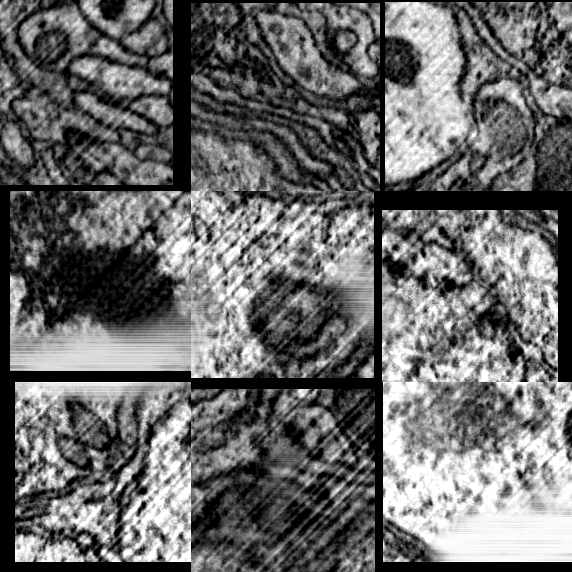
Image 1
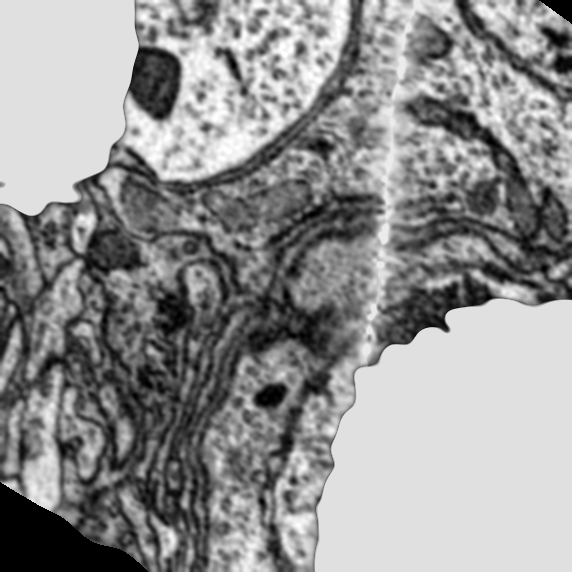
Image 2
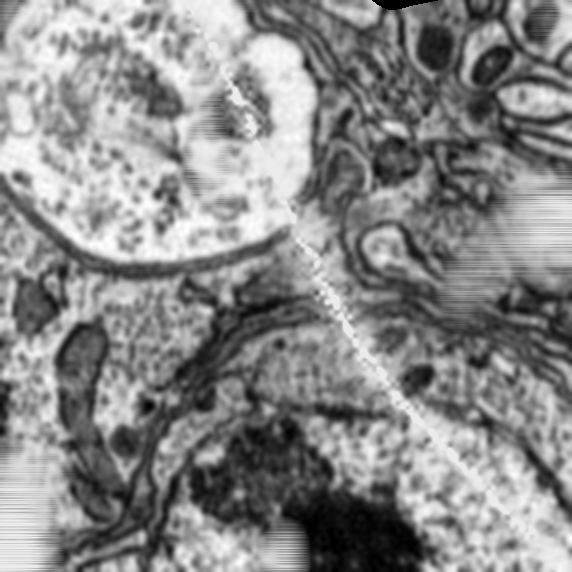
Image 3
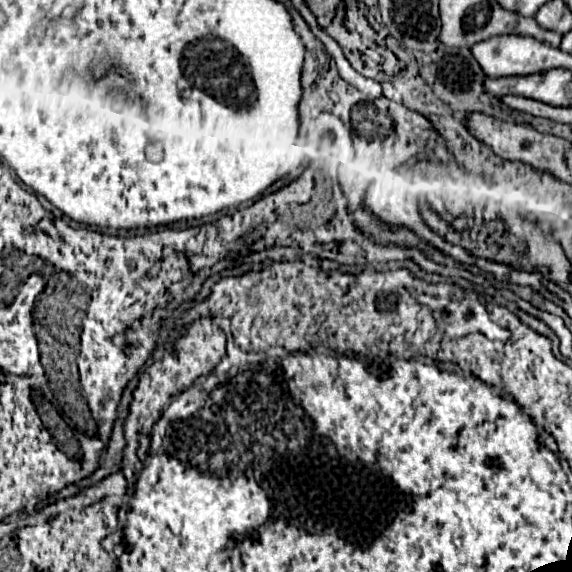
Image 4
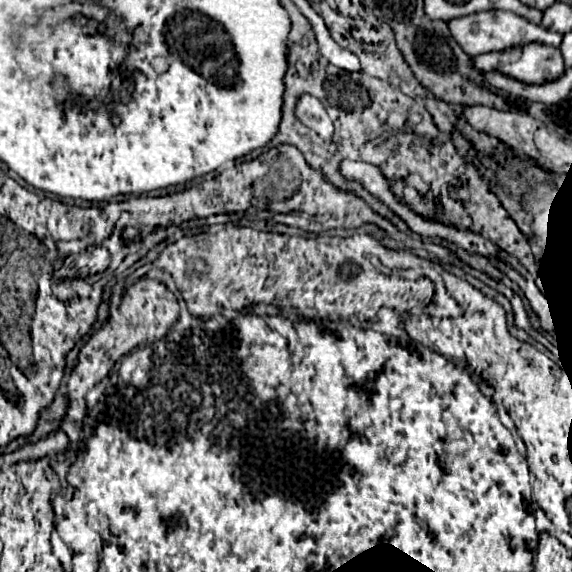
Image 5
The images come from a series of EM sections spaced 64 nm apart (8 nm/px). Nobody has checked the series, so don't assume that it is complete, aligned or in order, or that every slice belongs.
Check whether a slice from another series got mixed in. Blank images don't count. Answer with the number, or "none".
none

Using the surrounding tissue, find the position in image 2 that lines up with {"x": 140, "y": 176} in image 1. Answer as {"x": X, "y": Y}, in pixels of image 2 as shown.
{"x": 44, "y": 415}

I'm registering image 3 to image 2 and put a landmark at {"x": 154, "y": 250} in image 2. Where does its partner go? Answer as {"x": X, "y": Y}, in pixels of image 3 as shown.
{"x": 369, "y": 201}

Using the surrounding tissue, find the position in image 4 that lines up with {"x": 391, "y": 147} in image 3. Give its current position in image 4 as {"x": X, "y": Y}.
{"x": 367, "y": 110}

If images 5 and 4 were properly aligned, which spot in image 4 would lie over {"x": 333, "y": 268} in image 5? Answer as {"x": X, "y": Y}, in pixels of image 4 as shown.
{"x": 377, "y": 295}

